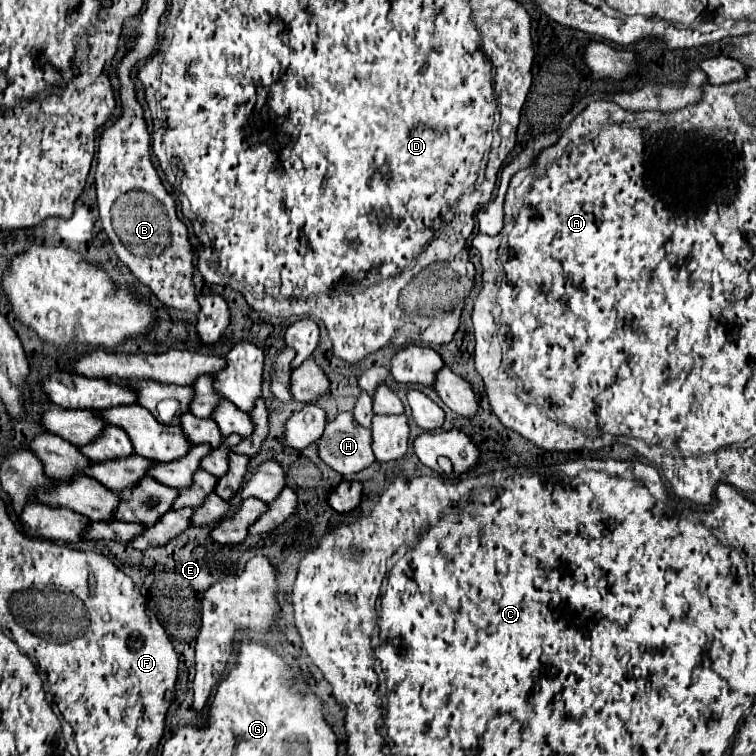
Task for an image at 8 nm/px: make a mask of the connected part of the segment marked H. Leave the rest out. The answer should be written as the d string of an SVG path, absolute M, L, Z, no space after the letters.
M351 412L339 414L327 422L323 436L317 442L319 458L341 476L351 476L375 462L371 450L371 432L353 422Z

